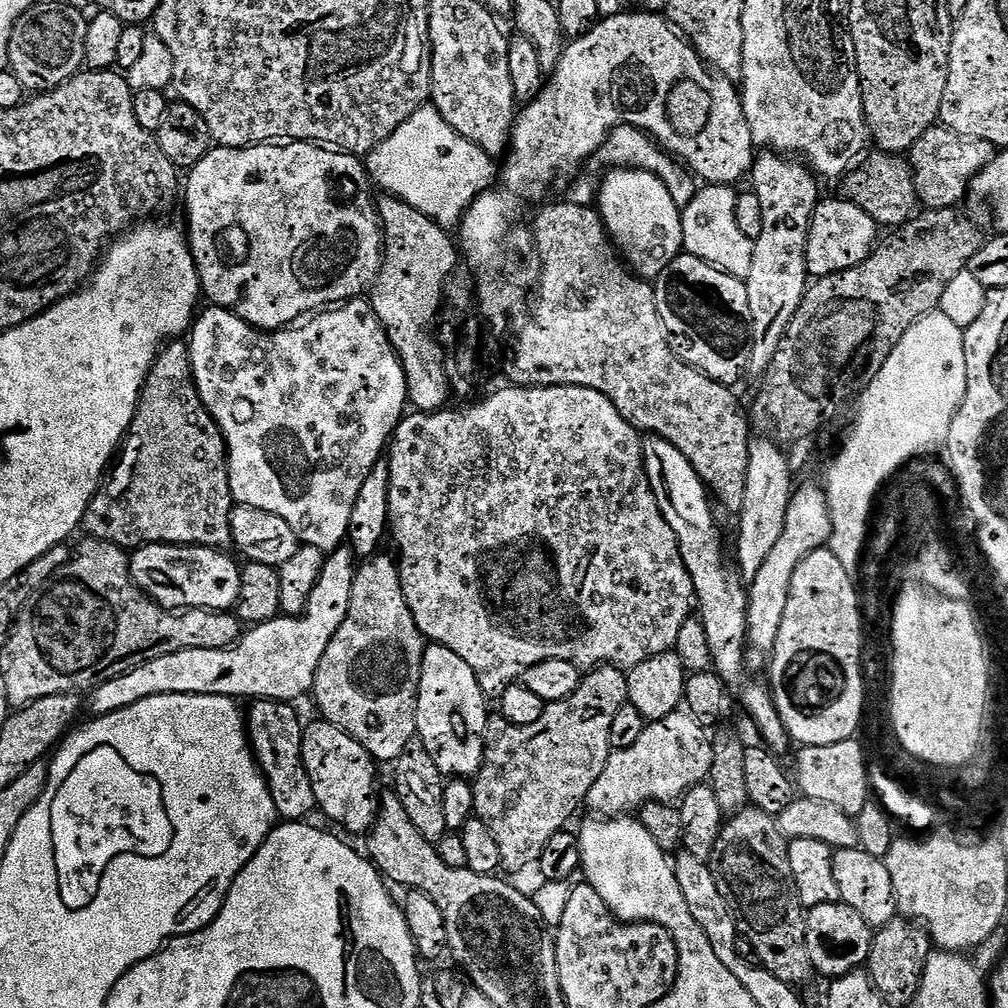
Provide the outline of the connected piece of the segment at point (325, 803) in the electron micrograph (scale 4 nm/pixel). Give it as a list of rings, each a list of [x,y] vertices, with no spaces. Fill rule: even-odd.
[[[316,718],[313,724],[304,724],[302,762],[312,783],[317,809],[321,813],[324,811],[325,818],[333,820],[338,827],[345,828],[348,832],[371,832],[378,807],[378,764],[372,755],[361,744],[354,742],[350,734],[346,734],[329,720]]]

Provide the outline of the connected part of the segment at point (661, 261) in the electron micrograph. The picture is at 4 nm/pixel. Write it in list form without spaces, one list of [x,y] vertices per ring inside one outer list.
[[[617,168],[609,171],[607,175],[603,177],[602,183],[599,187],[598,211],[601,218],[604,220],[604,226],[608,230],[608,235],[612,238],[612,243],[615,244],[618,249],[619,255],[623,257],[628,267],[643,280],[649,282],[655,281],[656,277],[662,274],[662,270],[666,270],[666,266],[670,266],[670,262],[674,262],[674,258],[681,255],[684,246],[684,239],[682,238],[682,222],[680,221],[681,209],[676,206],[674,199],[671,198],[667,186],[662,183],[654,173],[641,172],[639,168]]]

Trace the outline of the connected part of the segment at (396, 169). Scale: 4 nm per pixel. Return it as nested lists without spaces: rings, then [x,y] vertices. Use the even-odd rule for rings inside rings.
[[[425,106],[410,114],[386,142],[374,149],[366,168],[371,179],[375,183],[377,180],[388,196],[405,200],[435,224],[452,230],[463,220],[465,210],[476,197],[497,183],[498,168],[492,164],[495,164],[493,157],[455,132],[435,106]]]

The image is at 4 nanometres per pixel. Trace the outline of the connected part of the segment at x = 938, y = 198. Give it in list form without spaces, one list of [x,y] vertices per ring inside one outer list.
[[[934,126],[914,142],[910,153],[912,177],[916,180],[916,194],[925,209],[955,208],[970,192],[972,179],[995,158],[996,145],[982,138],[960,136],[943,126]]]

